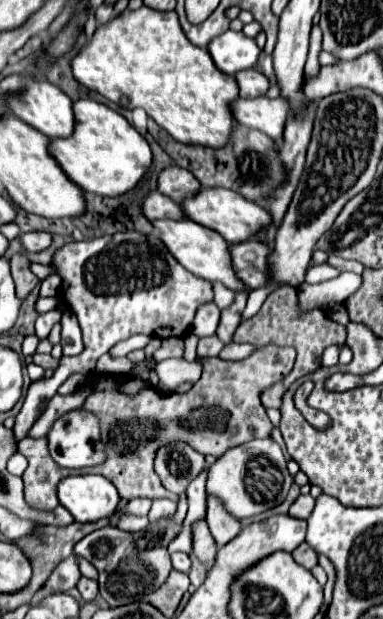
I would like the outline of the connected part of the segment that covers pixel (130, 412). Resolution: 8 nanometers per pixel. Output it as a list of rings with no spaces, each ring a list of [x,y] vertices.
[[[258,347],[250,357],[242,361],[222,361],[218,357],[202,359],[204,371],[198,383],[184,393],[168,393],[164,399],[156,389],[144,389],[136,397],[120,395],[120,379],[110,375],[92,375],[94,393],[84,403],[86,411],[92,411],[100,419],[102,439],[106,445],[108,459],[98,467],[84,469],[86,473],[104,475],[112,481],[120,493],[120,499],[130,501],[134,497],[170,497],[174,499],[160,483],[154,473],[152,461],[160,445],[170,441],[190,443],[202,455],[220,457],[224,451],[244,445],[252,439],[270,437],[272,423],[260,401],[260,391],[278,383],[284,375],[290,373],[292,347]]]

